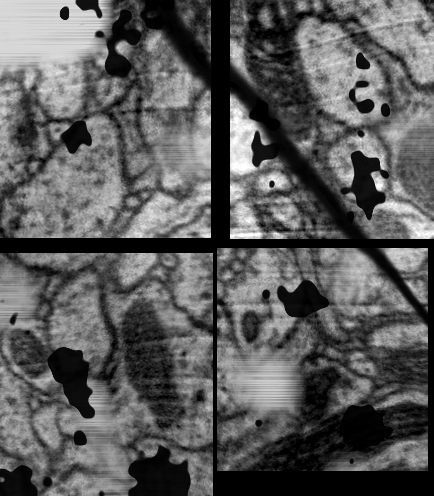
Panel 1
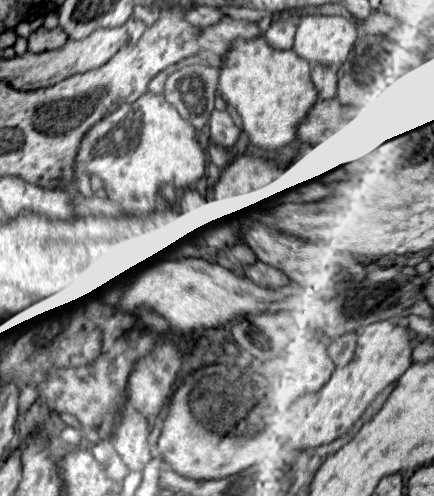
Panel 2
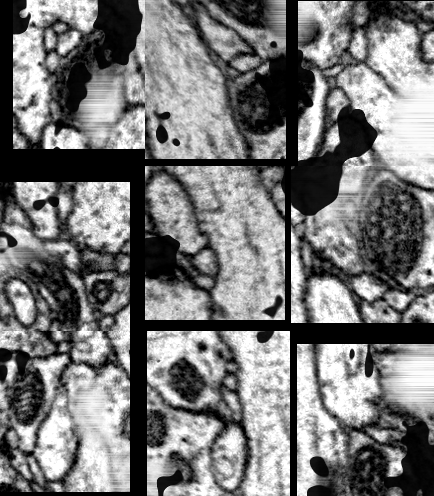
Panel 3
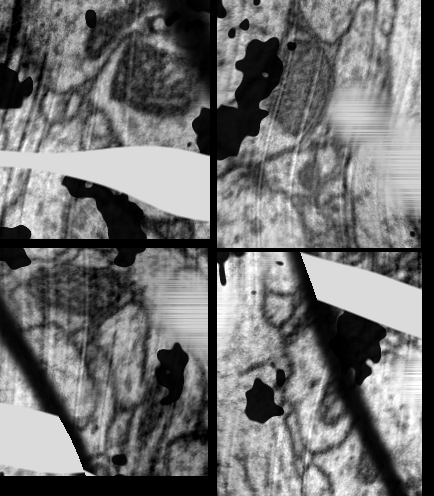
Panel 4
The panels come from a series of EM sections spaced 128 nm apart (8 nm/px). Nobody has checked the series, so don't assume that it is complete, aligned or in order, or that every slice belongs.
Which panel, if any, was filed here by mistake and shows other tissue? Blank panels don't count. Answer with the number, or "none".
none

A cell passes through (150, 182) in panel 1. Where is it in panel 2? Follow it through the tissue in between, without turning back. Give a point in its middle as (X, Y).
(221, 129)

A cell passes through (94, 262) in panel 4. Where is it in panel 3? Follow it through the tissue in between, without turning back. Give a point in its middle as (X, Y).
(66, 42)

